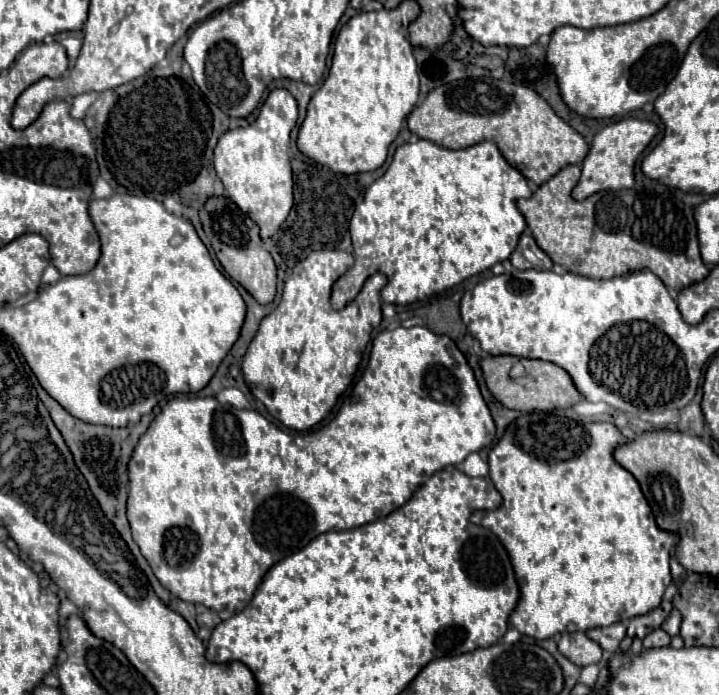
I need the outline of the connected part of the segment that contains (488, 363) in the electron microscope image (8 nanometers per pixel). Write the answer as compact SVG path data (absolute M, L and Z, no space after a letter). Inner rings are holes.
M498 355L498 357L484 357L480 359L480 369L486 381L486 387L490 393L508 409L516 411L552 411L552 409L566 409L572 407L582 399L578 389L574 387L570 375L548 361L538 361L538 359L518 359L514 355ZM514 363L524 365L524 375L522 377L510 377L510 369Z

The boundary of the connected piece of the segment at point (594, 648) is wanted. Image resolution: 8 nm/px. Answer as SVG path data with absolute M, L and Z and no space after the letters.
M582 631L562 633L562 639L558 641L558 651L578 667L602 661L602 649Z

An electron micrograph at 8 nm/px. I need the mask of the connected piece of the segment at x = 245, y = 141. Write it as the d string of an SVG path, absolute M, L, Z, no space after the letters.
M272 89L268 99L264 101L260 115L254 123L246 127L228 129L214 149L214 167L218 177L222 179L228 197L260 227L260 237L268 239L272 237L278 227L284 223L292 209L292 169L290 169L290 155L288 155L288 143L290 143L290 131L298 121L298 105L296 99L288 89Z

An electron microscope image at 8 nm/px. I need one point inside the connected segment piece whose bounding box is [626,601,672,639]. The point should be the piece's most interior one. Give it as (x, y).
(639, 626)

